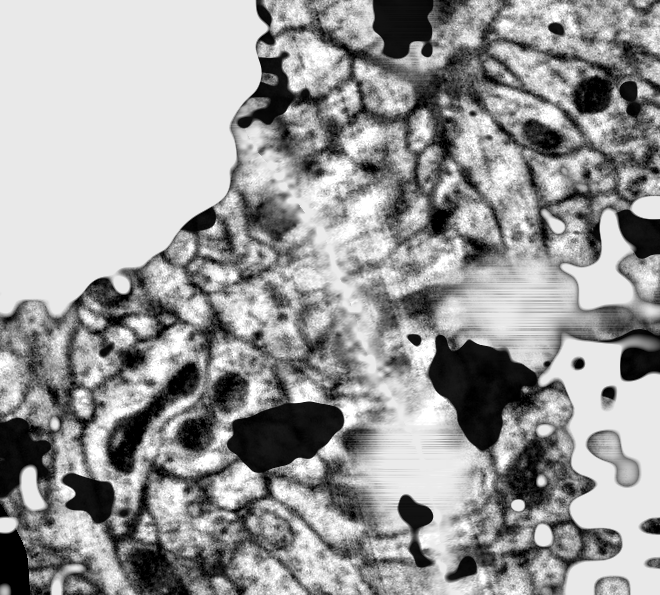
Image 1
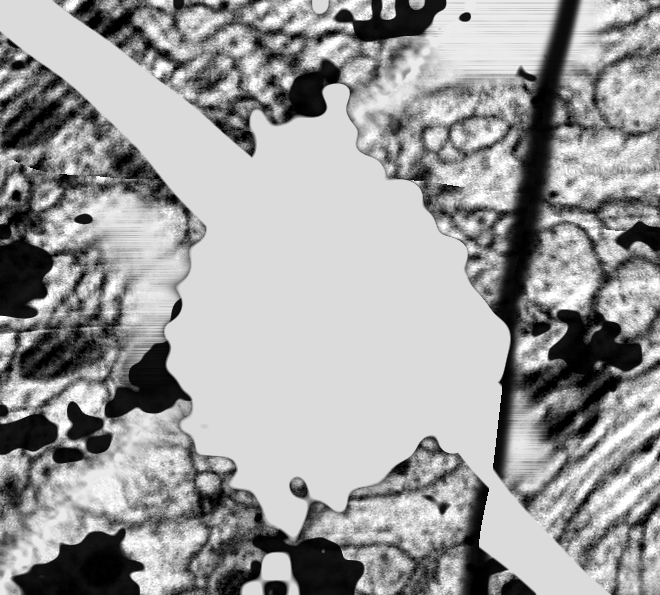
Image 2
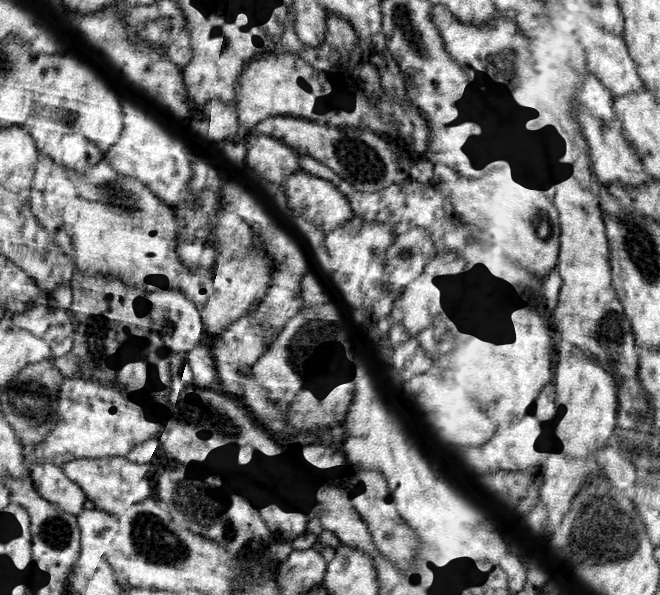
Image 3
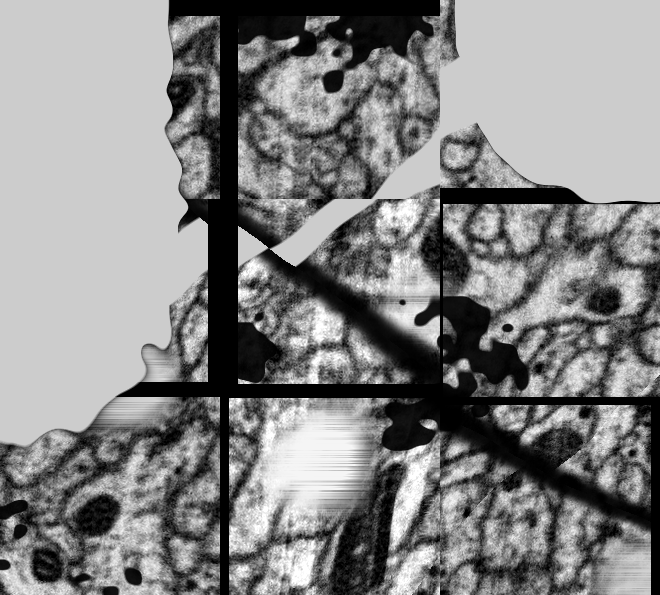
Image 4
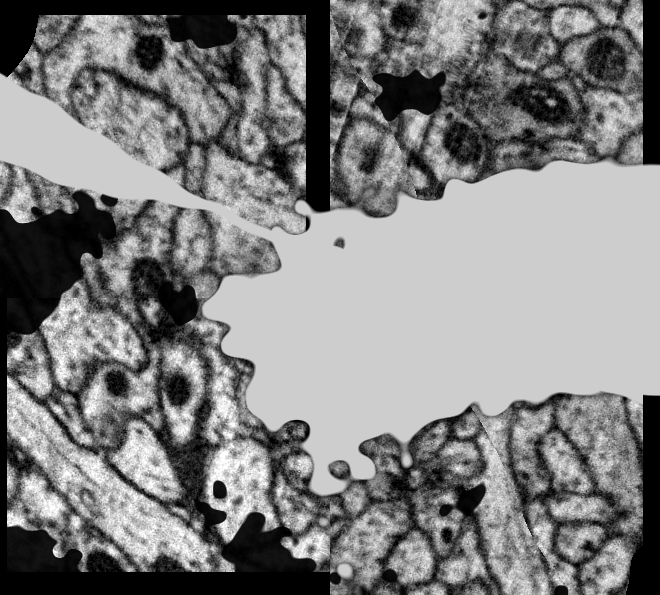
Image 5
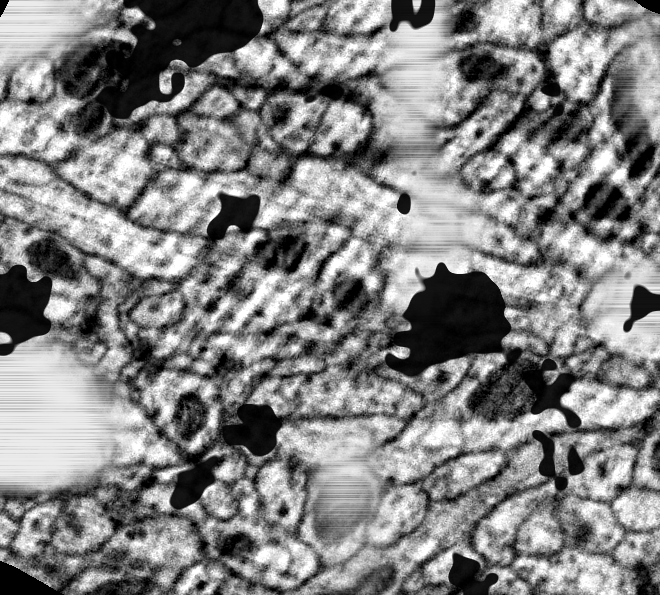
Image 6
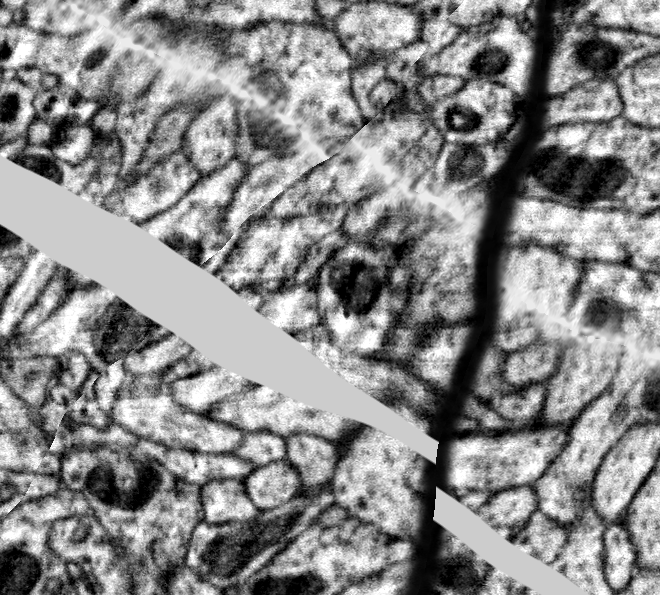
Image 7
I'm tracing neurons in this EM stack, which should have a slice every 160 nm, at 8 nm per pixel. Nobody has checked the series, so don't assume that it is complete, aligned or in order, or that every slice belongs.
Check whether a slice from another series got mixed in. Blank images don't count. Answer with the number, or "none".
none

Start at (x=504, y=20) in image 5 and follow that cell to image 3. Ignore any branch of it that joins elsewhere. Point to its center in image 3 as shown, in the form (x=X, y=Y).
(x=50, y=321)

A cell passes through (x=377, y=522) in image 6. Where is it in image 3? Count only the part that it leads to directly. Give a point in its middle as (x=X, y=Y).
(x=179, y=323)

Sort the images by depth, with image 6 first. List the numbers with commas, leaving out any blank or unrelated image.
6, 7, 1, 2, 4, 3, 5

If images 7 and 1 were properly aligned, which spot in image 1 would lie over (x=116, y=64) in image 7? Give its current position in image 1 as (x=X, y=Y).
(x=161, y=592)

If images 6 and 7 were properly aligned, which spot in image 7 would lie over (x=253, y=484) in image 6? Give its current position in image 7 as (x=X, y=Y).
(x=346, y=85)

